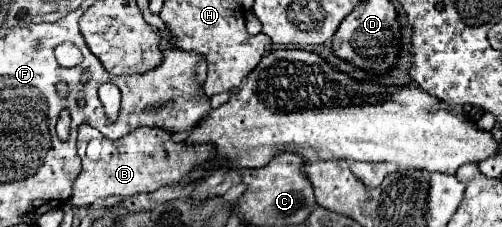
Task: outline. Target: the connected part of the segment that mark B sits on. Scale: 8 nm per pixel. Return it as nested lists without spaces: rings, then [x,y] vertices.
[[[82,125],[78,129],[78,155],[82,159],[82,173],[74,181],[68,203],[74,207],[88,207],[98,199],[132,197],[136,193],[152,193],[158,187],[174,185],[178,179],[186,179],[196,165],[208,163],[214,157],[214,149],[208,145],[174,143],[168,131],[150,127],[138,127],[124,139],[110,141],[100,131]]]

